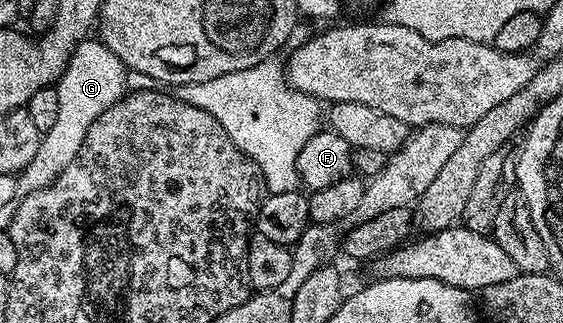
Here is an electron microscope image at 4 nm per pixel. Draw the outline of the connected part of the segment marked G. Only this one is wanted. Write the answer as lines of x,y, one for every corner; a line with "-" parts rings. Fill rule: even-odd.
86,38
80,42
66,70
54,86
58,94
57,121
50,130
41,135
32,163
17,175
17,195
25,196
35,190
45,189
77,157
84,147
85,136
93,122
127,93
127,75
129,73
125,64
103,41

